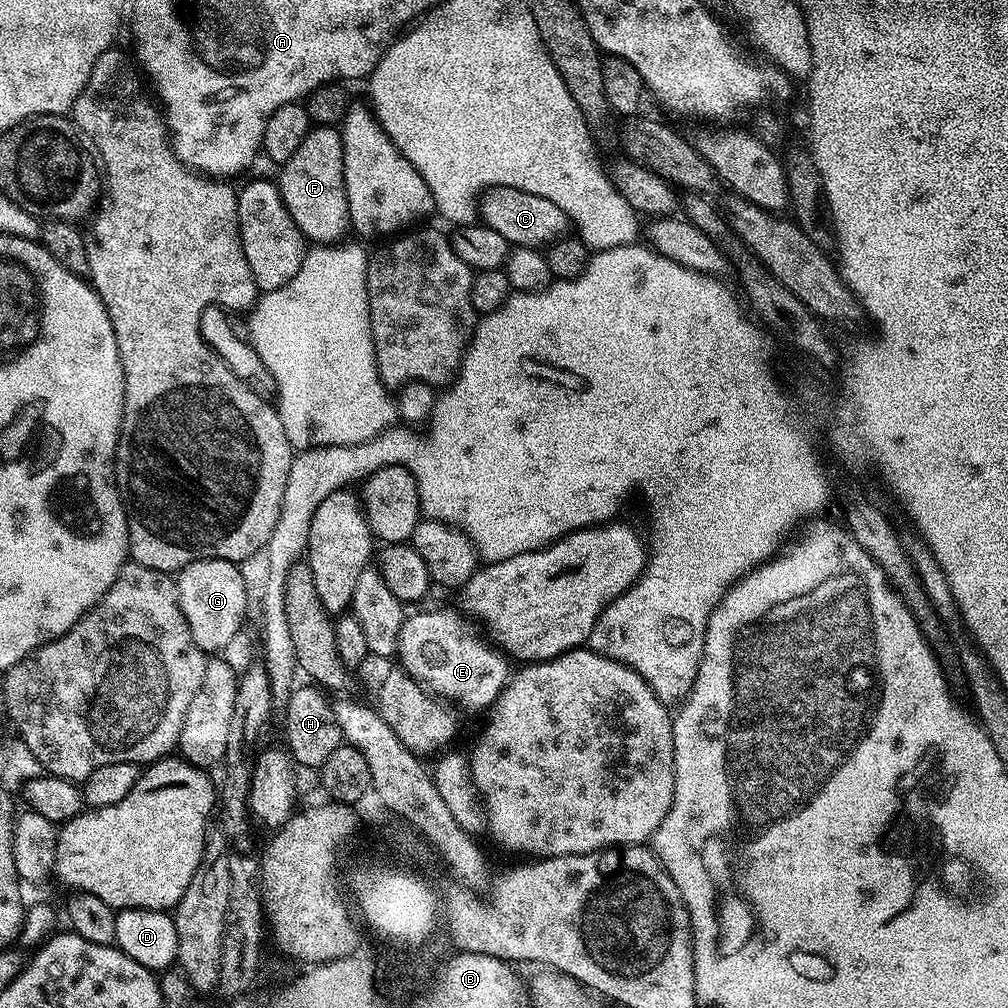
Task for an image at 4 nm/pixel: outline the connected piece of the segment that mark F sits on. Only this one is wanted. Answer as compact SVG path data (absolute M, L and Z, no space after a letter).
M332 126L313 127L294 158L287 160L279 172L280 197L305 241L316 246L339 245L350 232L341 133Z

